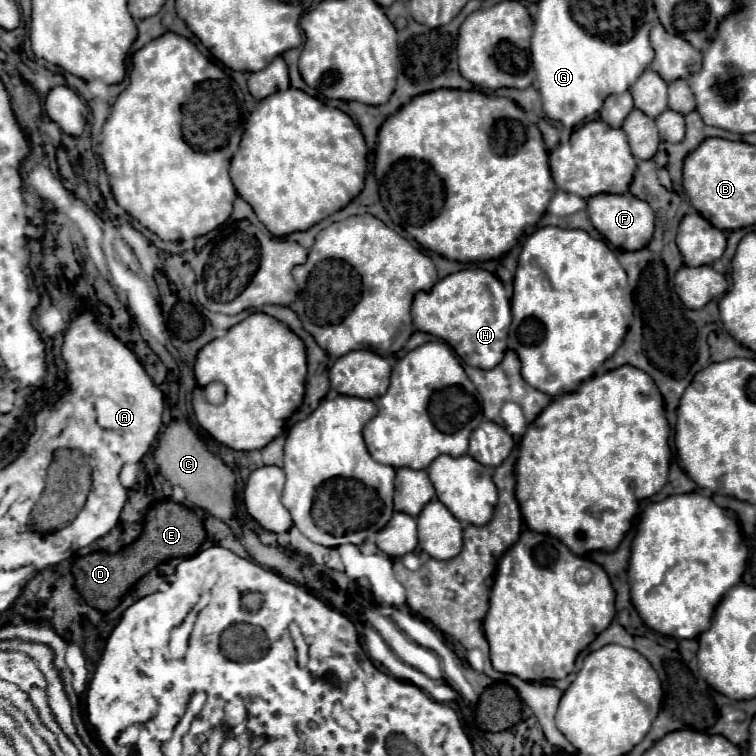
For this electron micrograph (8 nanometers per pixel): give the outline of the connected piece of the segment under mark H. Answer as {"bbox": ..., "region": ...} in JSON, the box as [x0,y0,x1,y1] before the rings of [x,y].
{"bbox":[413,269,511,369],"region":[[[465,269],[447,275],[431,291],[419,291],[413,299],[413,325],[447,341],[471,367],[493,369],[505,355],[511,325],[511,302],[504,284],[485,269]]]}

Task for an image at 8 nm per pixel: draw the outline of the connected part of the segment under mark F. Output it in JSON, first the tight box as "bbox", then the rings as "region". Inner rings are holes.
{"bbox":[587,193,655,251],"region":[[[601,193],[597,197],[589,197],[587,213],[589,213],[593,227],[617,249],[623,249],[623,251],[643,249],[653,235],[653,221],[655,221],[653,209],[645,201],[637,199],[631,193],[623,193],[623,195]]]}

